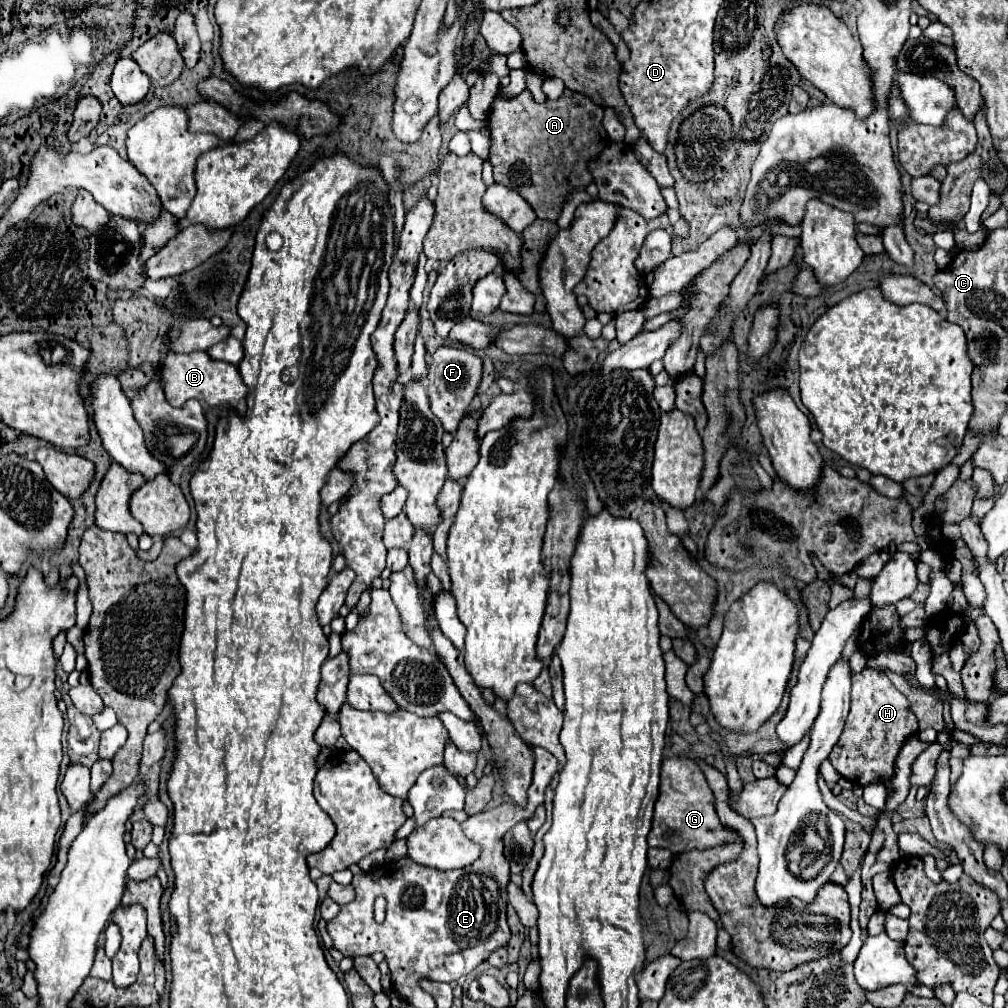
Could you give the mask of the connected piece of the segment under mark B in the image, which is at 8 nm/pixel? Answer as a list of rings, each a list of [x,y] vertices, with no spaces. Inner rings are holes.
[[[229,336],[225,342],[215,344],[207,352],[191,354],[167,354],[161,368],[161,386],[171,406],[183,406],[187,400],[199,400],[211,408],[229,408],[237,414],[245,414],[245,384],[237,372],[237,364],[243,360],[243,346],[237,338]]]

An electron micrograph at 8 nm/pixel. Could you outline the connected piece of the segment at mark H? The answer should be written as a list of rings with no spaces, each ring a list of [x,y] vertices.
[[[863,668],[851,680],[851,710],[845,720],[843,734],[833,746],[829,760],[835,770],[857,786],[875,782],[891,782],[895,774],[895,760],[903,744],[917,734],[917,718],[907,696],[903,696],[883,670]]]

